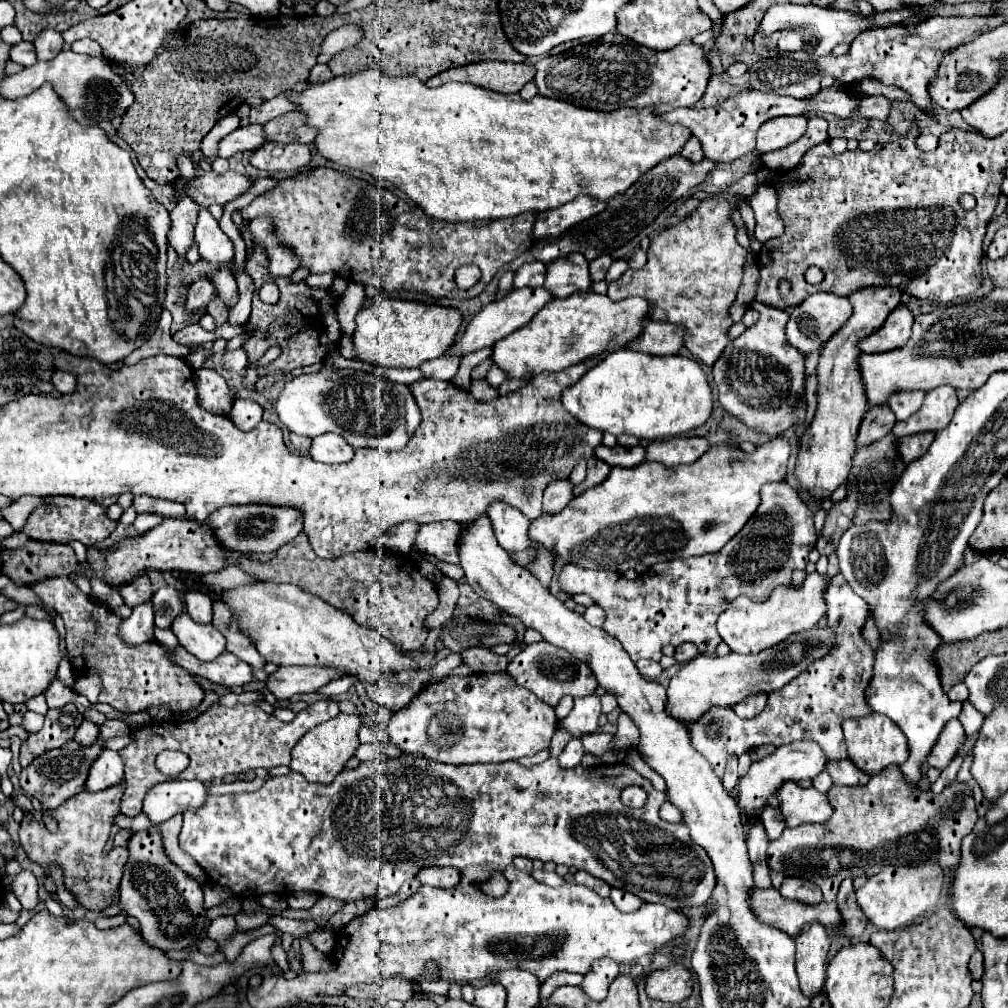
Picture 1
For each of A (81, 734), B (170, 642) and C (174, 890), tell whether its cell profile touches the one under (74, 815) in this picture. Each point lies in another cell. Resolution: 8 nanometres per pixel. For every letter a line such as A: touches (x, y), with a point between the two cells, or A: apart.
A: apart
B: apart
C: touches (123, 867)

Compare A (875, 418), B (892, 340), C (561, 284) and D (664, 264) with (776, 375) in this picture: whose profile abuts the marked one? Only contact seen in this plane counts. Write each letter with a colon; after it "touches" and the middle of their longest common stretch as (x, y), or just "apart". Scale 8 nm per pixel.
A: apart
B: apart
C: apart
D: touches (722, 352)

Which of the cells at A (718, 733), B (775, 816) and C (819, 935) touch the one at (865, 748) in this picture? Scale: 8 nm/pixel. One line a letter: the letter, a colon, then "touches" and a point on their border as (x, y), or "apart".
A: touches (842, 729)
B: apart
C: apart

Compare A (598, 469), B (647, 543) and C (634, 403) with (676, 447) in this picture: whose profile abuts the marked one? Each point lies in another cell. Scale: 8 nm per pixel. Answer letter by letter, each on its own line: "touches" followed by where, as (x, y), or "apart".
A: apart
B: touches (679, 464)
C: touches (668, 438)

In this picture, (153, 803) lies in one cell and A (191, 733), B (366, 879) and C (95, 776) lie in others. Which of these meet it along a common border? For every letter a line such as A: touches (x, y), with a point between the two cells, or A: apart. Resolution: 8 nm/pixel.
A: touches (149, 789)
B: touches (197, 806)
C: apart

